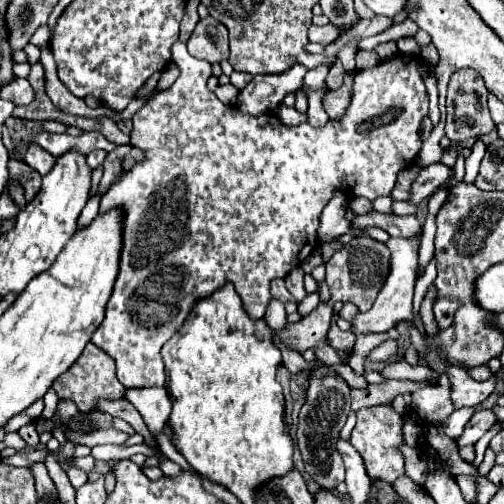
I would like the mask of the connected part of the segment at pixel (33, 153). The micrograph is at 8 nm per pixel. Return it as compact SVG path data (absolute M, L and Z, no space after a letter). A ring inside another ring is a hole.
M29 146L23 156L23 162L27 166L31 166L35 172L39 172L41 176L45 176L55 166L55 156L45 154L45 150L41 150L41 146Z

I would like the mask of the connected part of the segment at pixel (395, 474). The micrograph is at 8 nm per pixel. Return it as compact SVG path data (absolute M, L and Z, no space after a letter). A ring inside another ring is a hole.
M391 404L357 410L357 424L351 432L351 444L363 456L365 470L371 480L395 482L399 476L405 474L403 454L399 452L401 444L405 444L403 442L403 424L405 424L405 416L395 412Z

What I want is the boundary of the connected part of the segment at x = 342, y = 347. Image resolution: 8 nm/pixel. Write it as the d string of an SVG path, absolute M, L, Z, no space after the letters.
M335 312L335 314L333 314L331 330L329 330L329 334L327 334L327 340L329 340L329 344L331 344L336 351L351 353L355 344L355 336L353 336L351 332L343 332L343 330L337 326L337 318L339 318L339 314Z

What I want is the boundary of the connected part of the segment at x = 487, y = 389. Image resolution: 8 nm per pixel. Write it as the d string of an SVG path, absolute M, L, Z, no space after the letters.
M447 366L445 374L449 376L449 382L451 382L451 400L453 400L453 408L455 410L463 408L463 406L481 404L495 389L495 376L485 380L485 382L475 382L459 366Z

